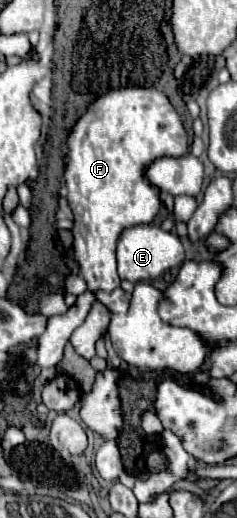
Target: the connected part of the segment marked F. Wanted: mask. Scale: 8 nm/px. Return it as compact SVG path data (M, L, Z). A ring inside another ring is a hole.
M124 87L100 95L88 111L78 119L68 137L68 163L64 183L68 189L68 203L74 211L74 259L90 291L114 291L120 287L116 273L116 241L126 227L152 223L160 209L160 195L144 177L144 167L160 157L182 157L188 153L188 137L180 115L168 97L156 89Z

